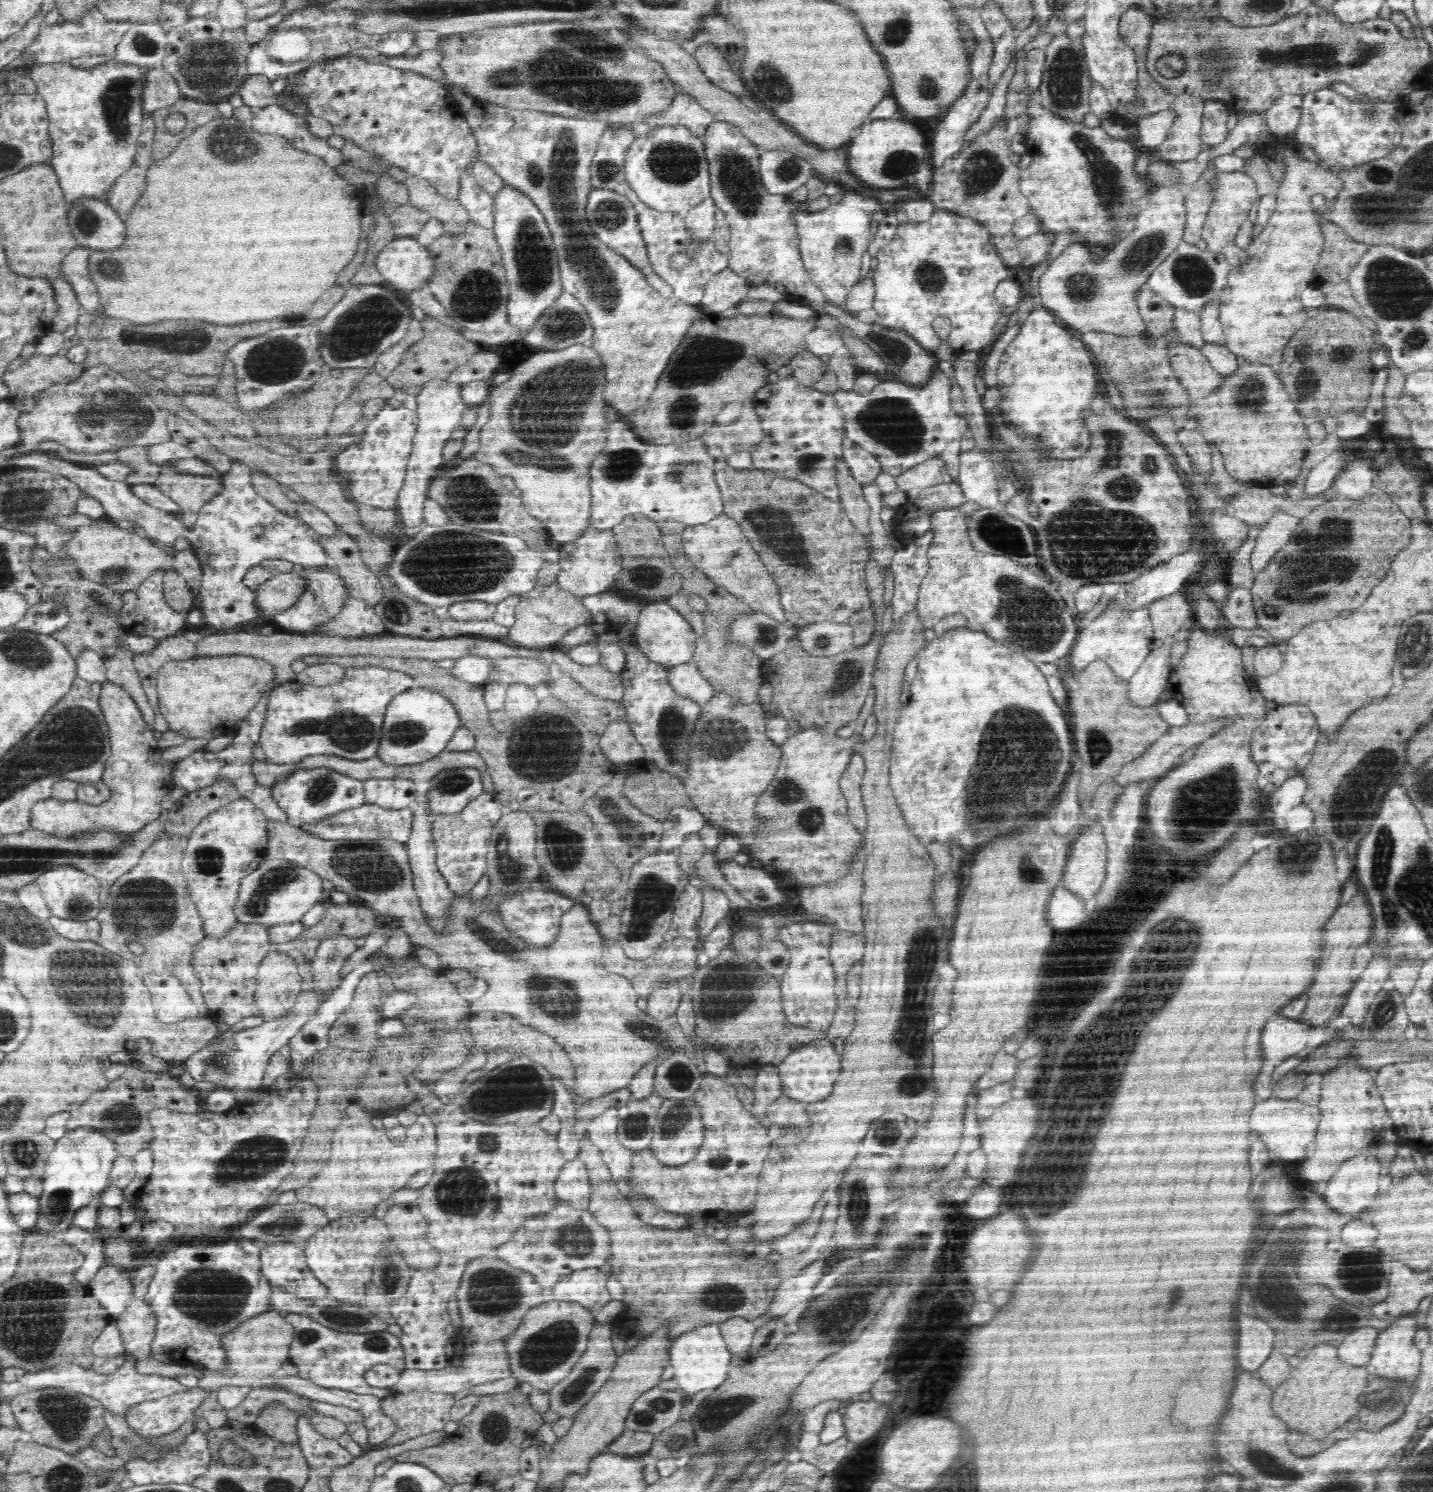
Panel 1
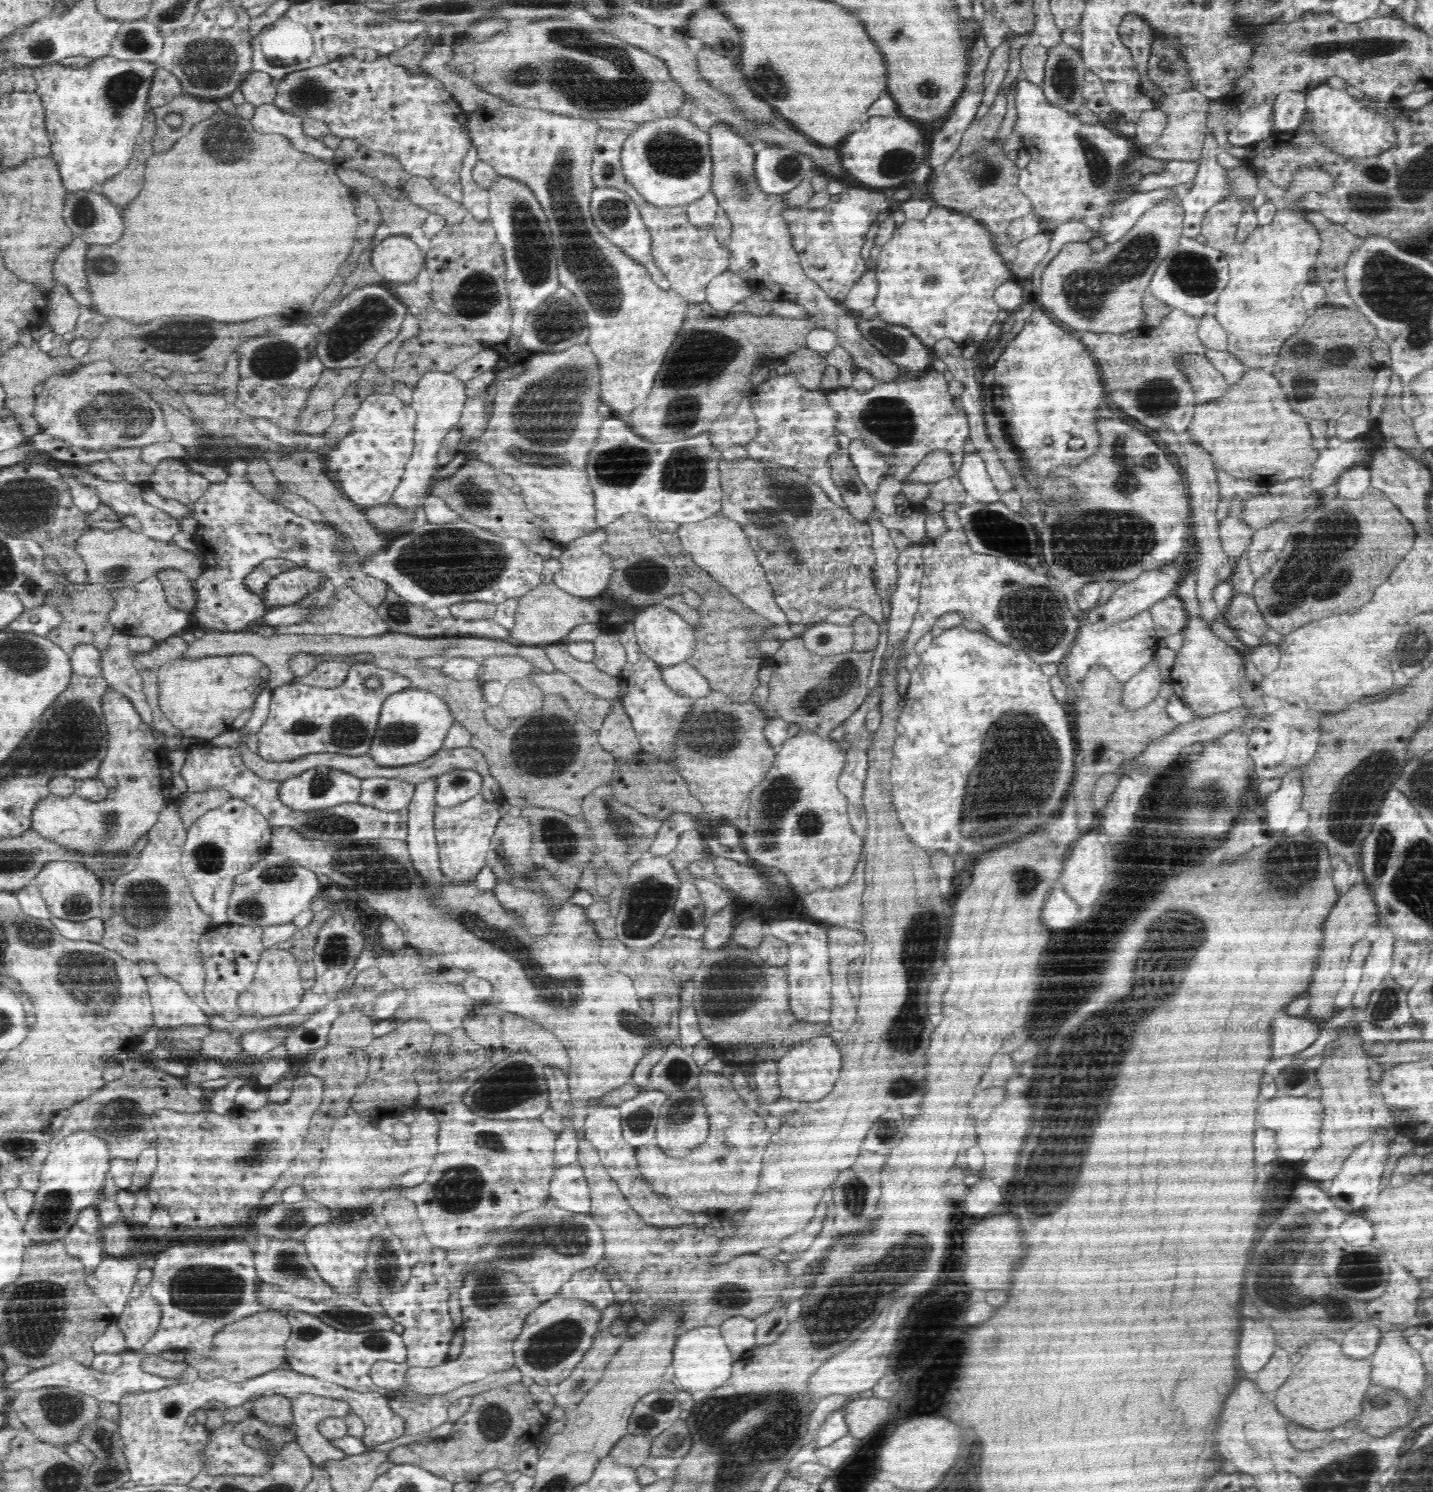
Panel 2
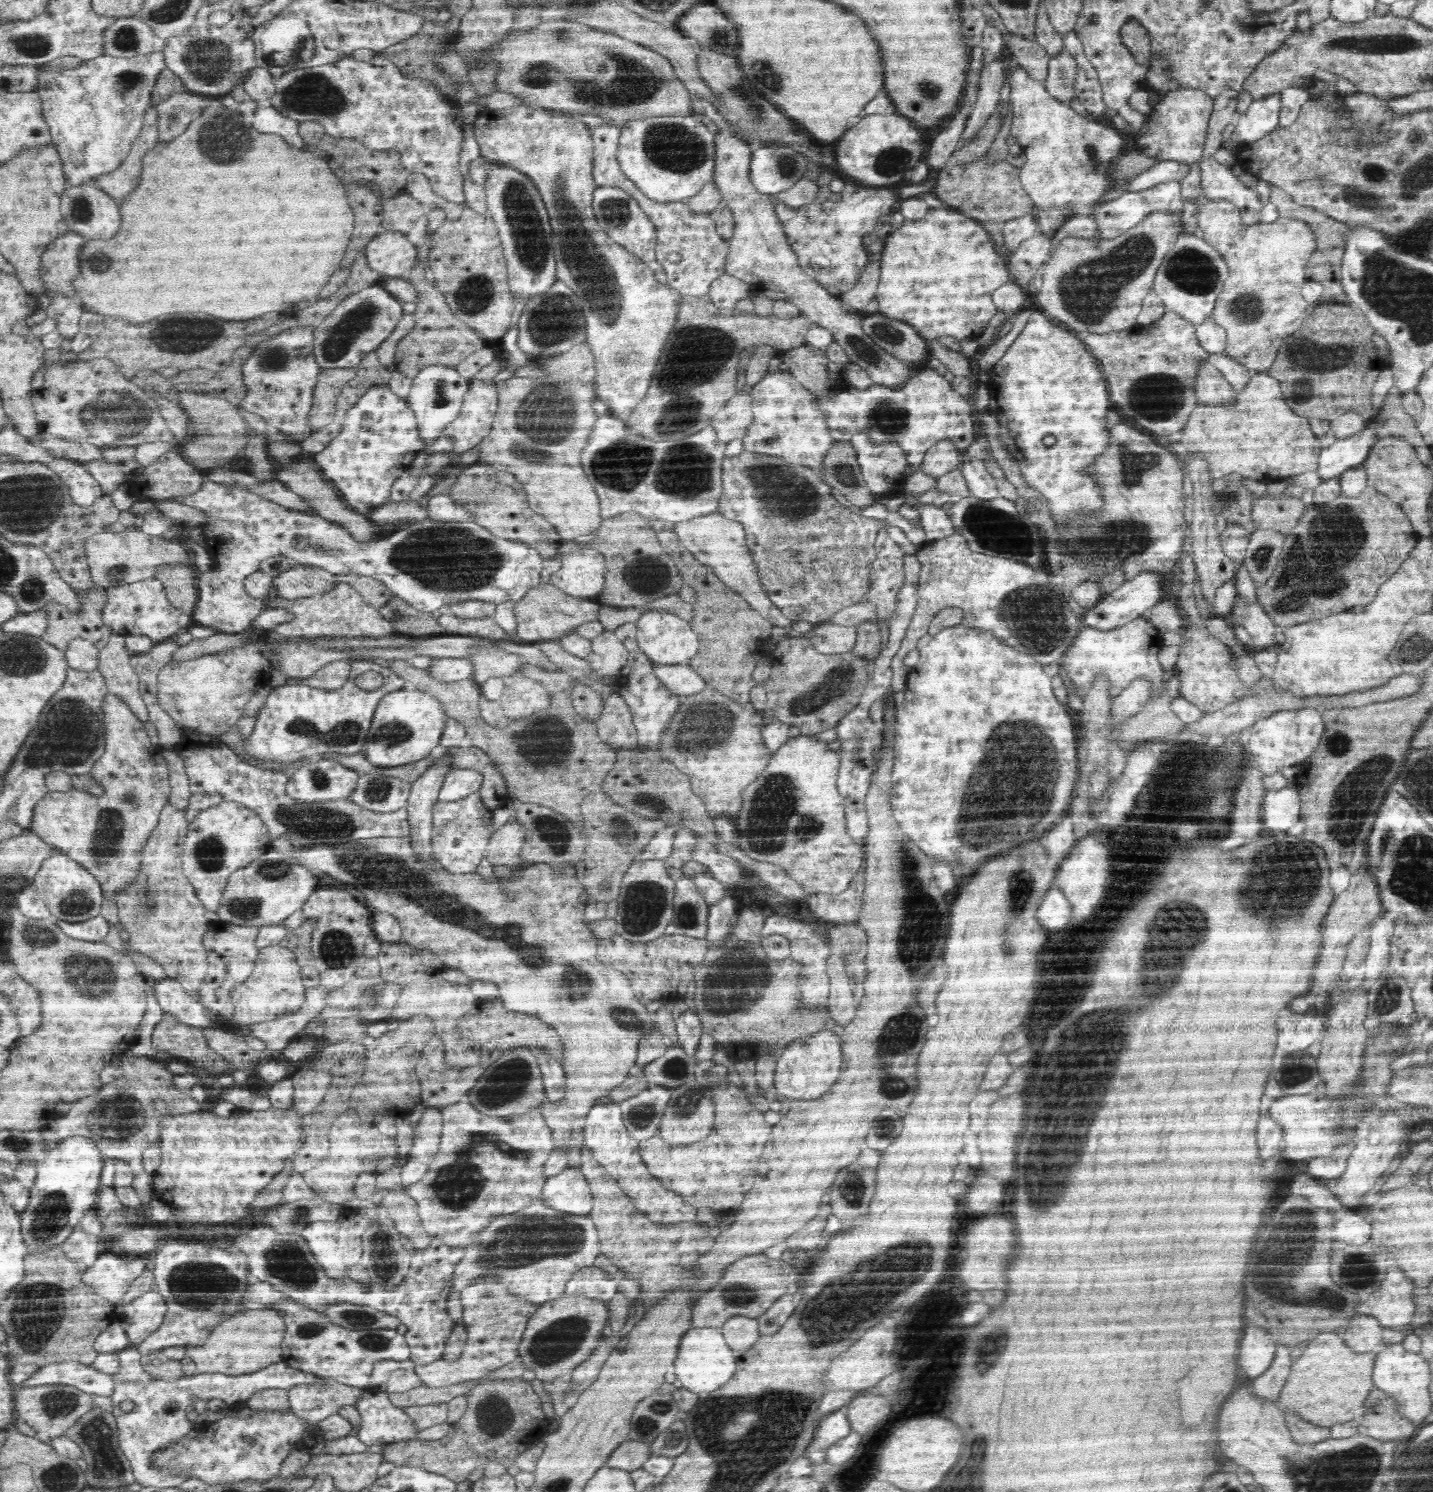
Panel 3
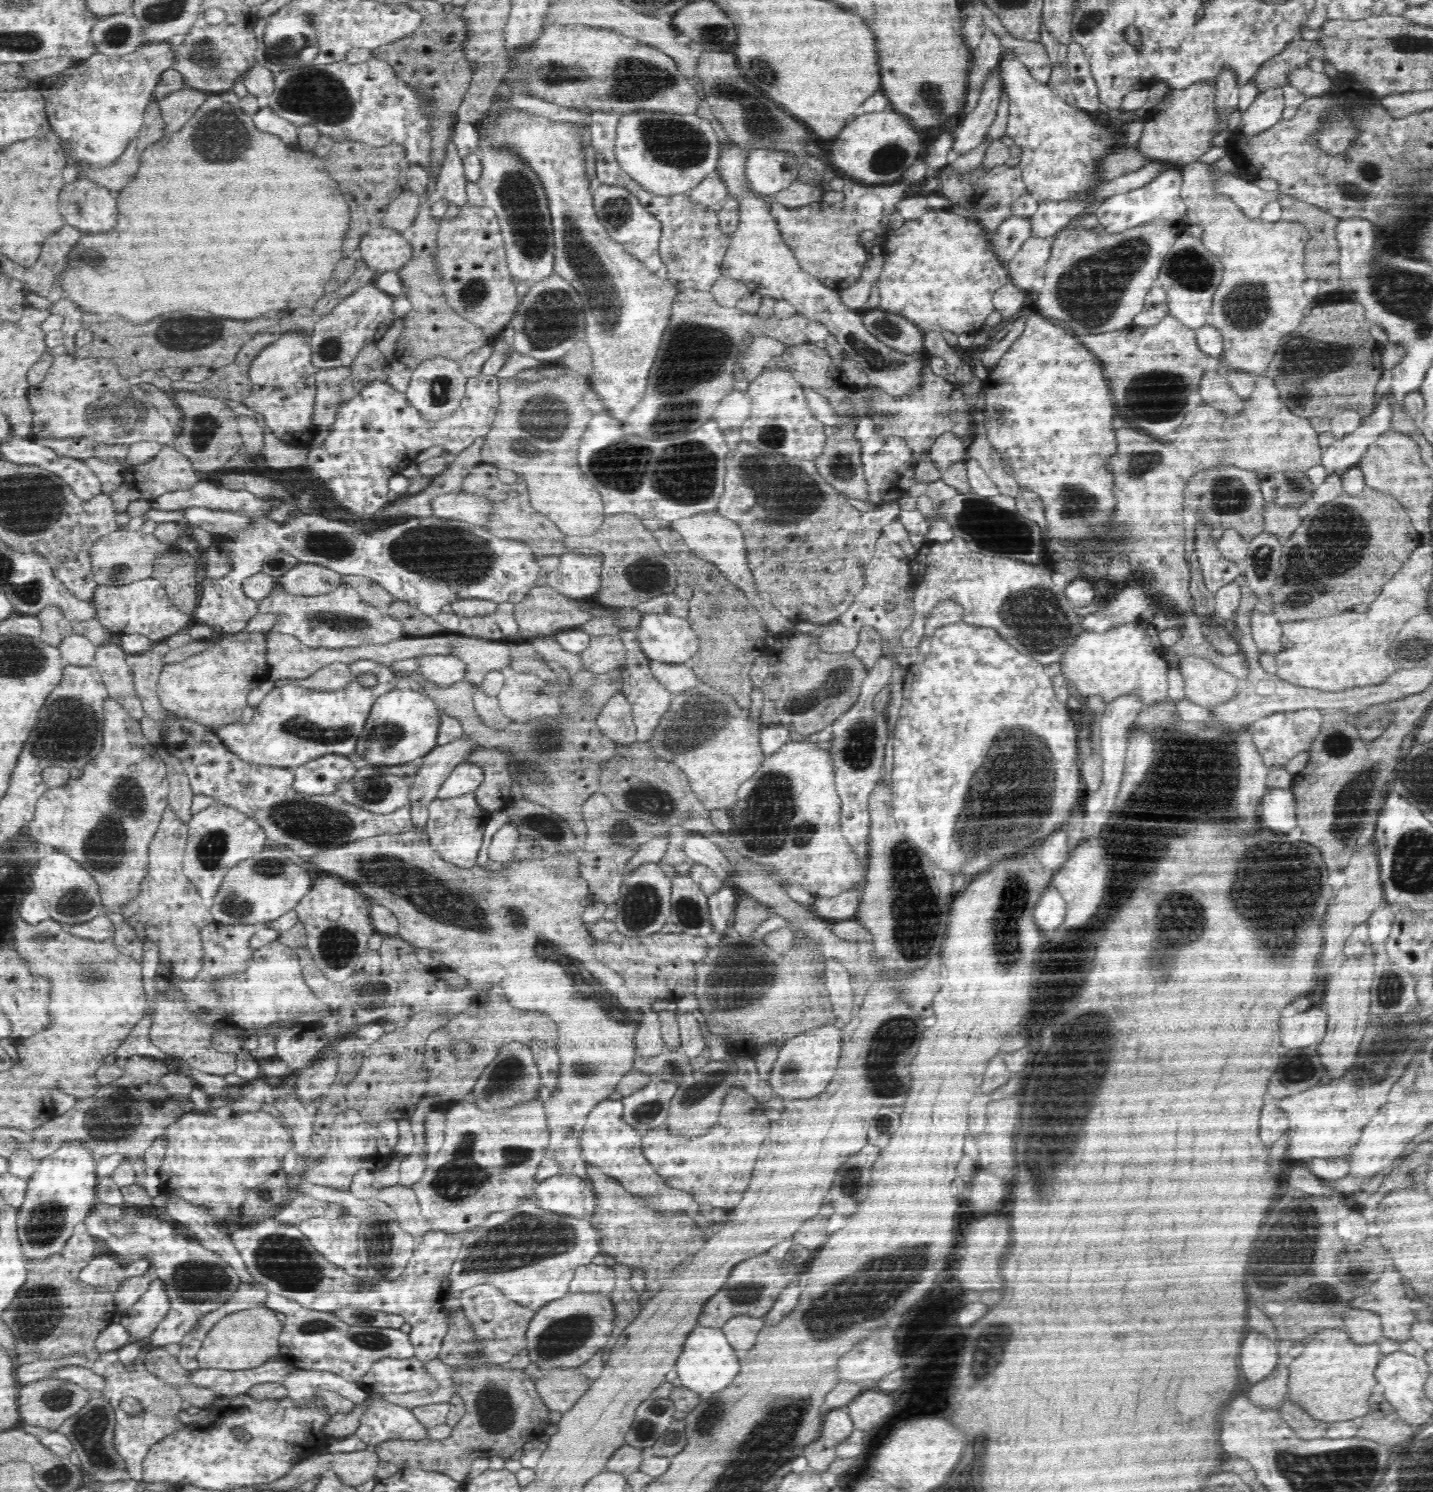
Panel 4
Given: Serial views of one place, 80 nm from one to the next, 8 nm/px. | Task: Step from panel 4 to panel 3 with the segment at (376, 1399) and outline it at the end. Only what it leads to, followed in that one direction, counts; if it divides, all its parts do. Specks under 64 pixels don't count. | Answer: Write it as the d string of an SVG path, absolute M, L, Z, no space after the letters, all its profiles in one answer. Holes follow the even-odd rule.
M364 1390L357 1401L354 1406L360 1413L358 1438L367 1447L414 1439L418 1432L415 1423L402 1408L391 1404L388 1393Z

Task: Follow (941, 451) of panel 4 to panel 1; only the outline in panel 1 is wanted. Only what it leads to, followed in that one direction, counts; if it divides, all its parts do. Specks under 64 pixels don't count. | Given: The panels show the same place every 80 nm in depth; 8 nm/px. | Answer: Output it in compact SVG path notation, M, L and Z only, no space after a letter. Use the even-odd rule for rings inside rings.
M935 456L924 461L924 464L914 466L914 468L903 472L895 478L896 486L902 492L917 492L928 488L928 486L953 481L943 460Z

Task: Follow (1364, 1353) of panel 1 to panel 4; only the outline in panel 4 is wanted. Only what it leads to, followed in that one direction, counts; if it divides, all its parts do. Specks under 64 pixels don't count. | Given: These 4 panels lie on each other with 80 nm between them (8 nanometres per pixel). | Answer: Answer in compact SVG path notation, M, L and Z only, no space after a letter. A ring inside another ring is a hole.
M1348 1310L1344 1312L1346 1332L1356 1344L1372 1344L1382 1338L1380 1316L1368 1310Z

